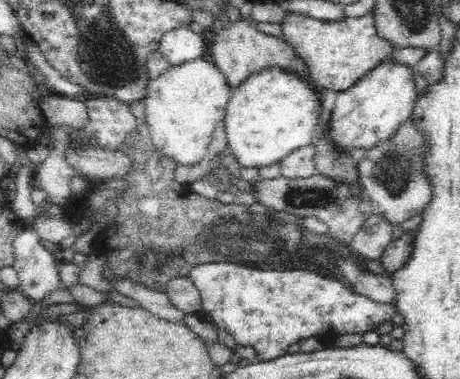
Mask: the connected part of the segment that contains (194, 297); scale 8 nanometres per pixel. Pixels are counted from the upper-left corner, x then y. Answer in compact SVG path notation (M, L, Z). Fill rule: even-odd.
M175 277L168 282L165 294L174 308L186 316L201 310L201 297L193 281L186 277Z

